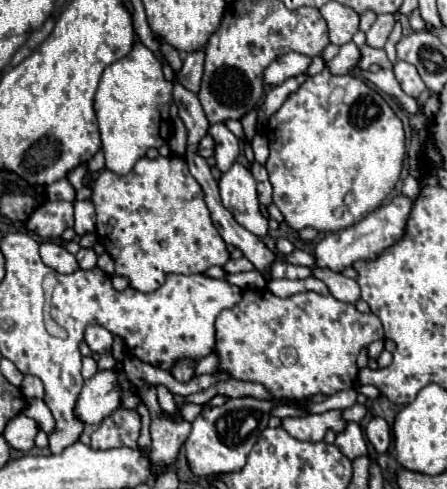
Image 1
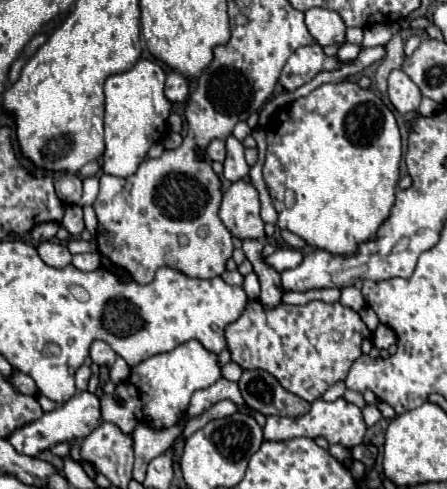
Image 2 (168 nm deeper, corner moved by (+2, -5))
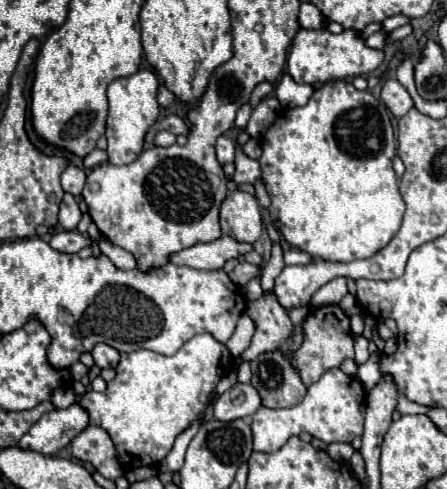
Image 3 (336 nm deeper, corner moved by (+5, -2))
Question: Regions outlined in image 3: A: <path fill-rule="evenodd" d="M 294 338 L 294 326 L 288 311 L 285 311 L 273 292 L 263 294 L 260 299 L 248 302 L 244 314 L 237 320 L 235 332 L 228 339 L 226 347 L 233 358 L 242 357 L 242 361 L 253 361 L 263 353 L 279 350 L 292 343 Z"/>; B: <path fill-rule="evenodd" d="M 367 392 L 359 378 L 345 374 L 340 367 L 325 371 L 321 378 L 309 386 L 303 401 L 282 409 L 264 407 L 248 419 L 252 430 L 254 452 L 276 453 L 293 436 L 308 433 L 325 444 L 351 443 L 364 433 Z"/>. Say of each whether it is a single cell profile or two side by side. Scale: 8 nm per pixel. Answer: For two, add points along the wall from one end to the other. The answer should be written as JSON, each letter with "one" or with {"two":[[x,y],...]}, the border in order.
{"A":{"two":[[244,314],[252,320],[255,328],[247,348],[241,355]]},"B":"one"}

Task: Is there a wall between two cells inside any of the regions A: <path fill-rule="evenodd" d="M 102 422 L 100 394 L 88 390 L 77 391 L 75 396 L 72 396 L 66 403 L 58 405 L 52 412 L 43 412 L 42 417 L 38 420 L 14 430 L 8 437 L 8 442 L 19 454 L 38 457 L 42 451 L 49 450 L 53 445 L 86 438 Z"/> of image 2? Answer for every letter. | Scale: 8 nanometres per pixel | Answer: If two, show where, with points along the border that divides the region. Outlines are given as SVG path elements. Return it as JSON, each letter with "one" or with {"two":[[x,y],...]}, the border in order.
{"A":"one"}

